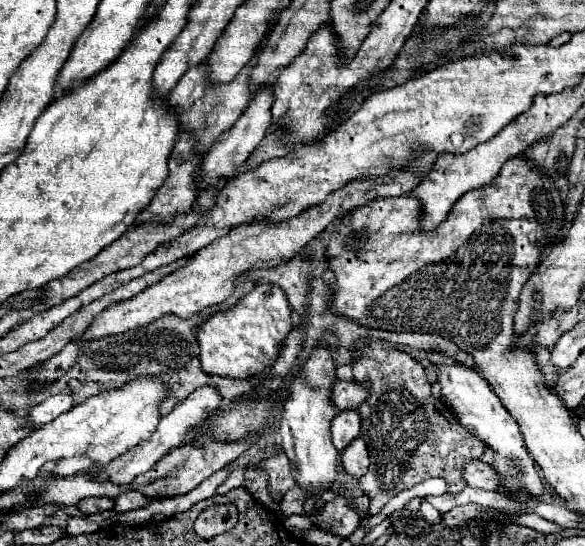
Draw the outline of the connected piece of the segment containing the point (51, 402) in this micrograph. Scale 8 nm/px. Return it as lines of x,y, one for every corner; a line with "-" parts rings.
54,395
54,397
48,397
46,401
42,401
40,405
32,407
28,411
28,423
34,429
40,429
42,425
54,421
58,415
62,415
68,409
72,409
72,397
70,395

